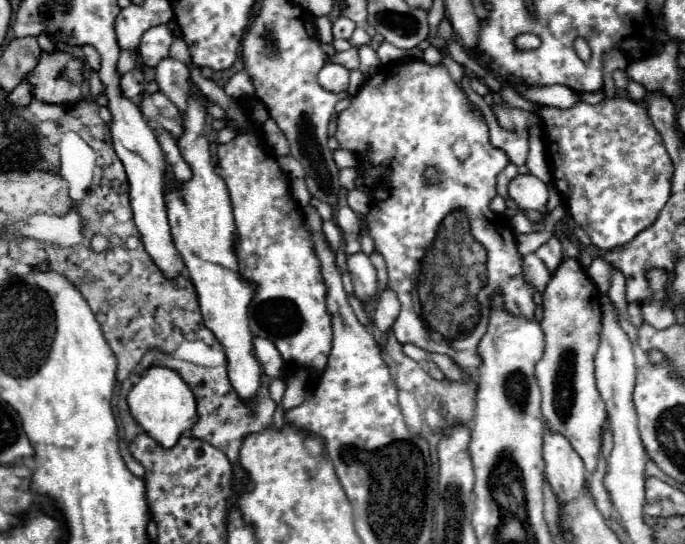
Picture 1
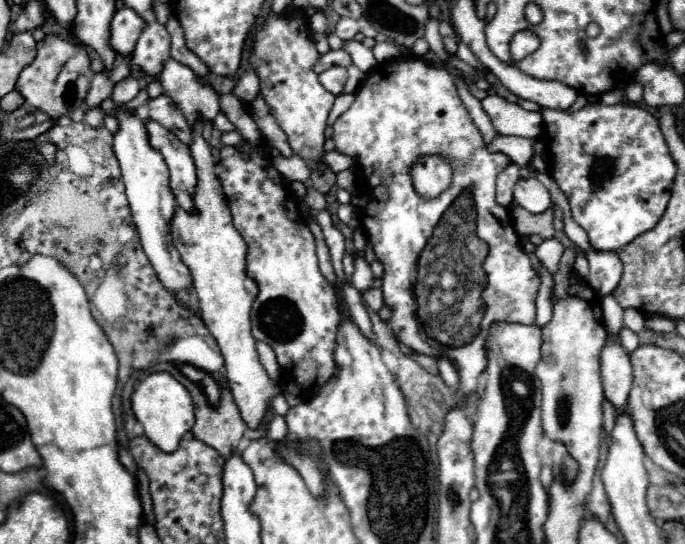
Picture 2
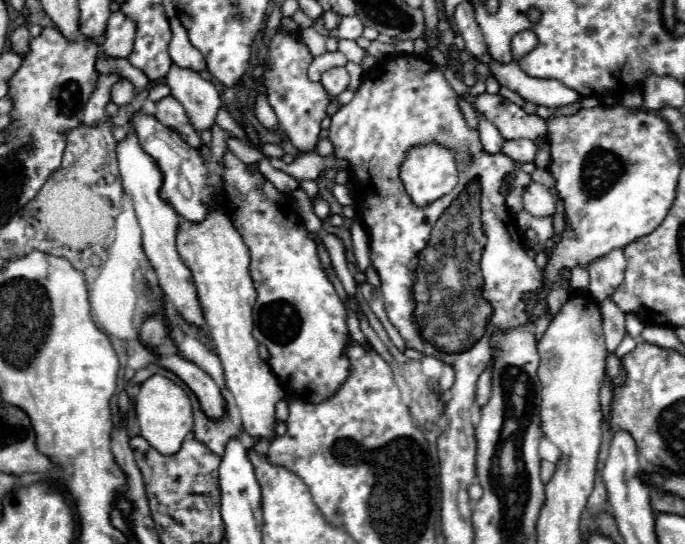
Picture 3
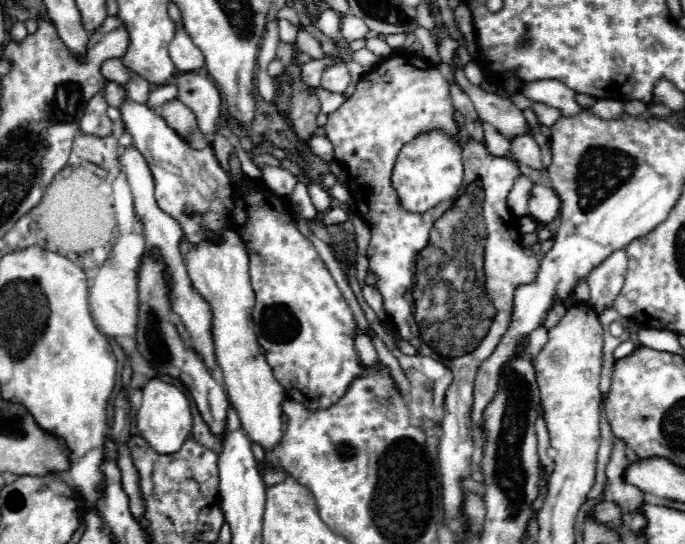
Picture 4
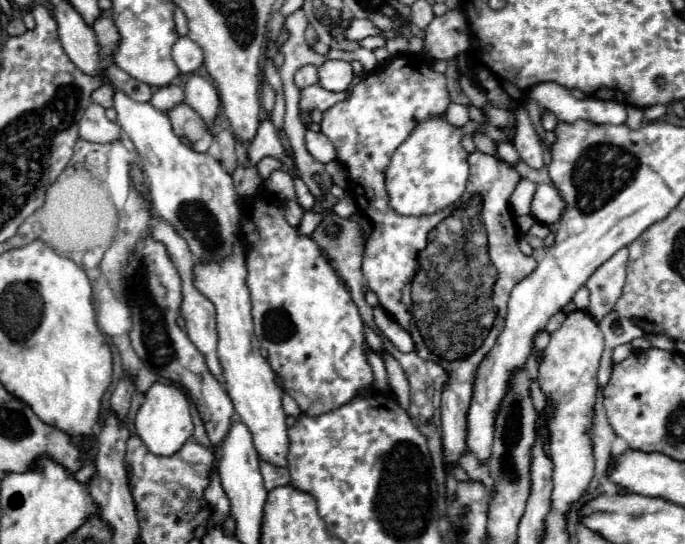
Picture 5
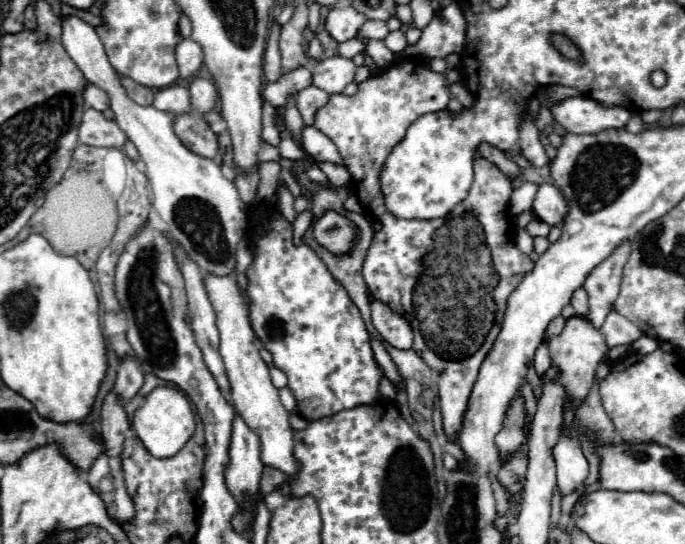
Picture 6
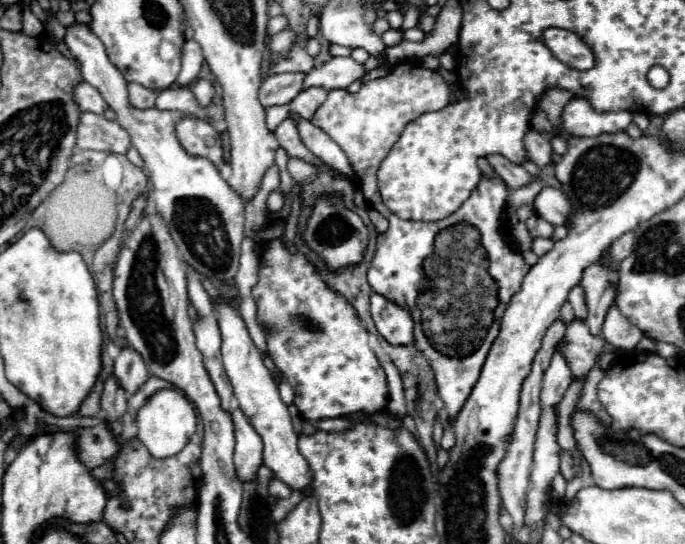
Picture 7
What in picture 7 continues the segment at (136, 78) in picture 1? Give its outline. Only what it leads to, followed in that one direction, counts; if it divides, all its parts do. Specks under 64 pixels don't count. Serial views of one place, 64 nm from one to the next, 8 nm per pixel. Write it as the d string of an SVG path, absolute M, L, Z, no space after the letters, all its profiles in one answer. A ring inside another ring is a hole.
M80 82L76 88L74 88L74 102L80 106L80 112L94 112L94 114L102 114L108 104L104 102L104 98L100 96L100 92L86 84L86 82Z

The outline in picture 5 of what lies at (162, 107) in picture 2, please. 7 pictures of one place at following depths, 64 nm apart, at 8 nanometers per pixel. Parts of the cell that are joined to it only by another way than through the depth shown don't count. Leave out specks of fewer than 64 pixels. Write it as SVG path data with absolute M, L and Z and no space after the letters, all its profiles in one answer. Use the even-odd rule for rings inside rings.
M186 104L176 106L168 112L172 128L176 136L180 136L186 144L190 144L196 152L208 152L214 144L214 134L204 126L204 120Z

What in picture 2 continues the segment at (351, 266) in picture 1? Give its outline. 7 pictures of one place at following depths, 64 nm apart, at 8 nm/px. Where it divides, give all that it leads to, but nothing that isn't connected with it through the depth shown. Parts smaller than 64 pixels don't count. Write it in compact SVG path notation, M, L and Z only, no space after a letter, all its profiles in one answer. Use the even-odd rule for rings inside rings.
M356 256L356 258L354 258L354 266L356 266L356 270L354 270L354 274L352 274L352 284L354 284L360 292L372 288L374 274L372 274L372 270L370 270L370 264L368 264L364 258L358 258L358 256Z

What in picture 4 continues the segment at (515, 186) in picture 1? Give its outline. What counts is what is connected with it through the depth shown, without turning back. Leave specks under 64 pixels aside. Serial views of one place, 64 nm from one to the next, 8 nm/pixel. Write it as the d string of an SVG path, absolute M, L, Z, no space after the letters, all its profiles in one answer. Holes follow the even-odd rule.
M534 184L532 196L528 200L530 216L542 224L550 224L560 212L560 198L546 184Z

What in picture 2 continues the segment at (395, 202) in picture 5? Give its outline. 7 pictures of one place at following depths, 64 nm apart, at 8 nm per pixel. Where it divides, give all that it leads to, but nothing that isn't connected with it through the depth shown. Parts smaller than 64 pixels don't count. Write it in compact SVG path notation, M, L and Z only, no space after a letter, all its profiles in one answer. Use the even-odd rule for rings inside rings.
M430 154L418 158L418 162L410 168L410 178L416 194L422 198L436 198L452 184L452 168L444 162L444 156Z

